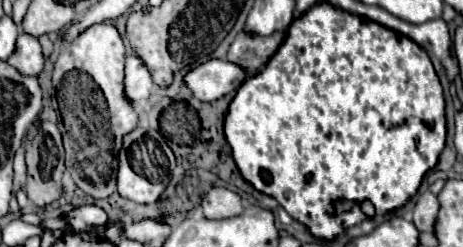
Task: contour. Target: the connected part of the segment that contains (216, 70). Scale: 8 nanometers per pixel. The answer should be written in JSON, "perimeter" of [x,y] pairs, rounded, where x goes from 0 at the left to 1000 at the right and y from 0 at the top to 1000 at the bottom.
{"perimeter":[[[454,239],[415,279],[397,328],[432,409],[467,409],[510,368],[536,320],[531,279],[510,255]]]}

